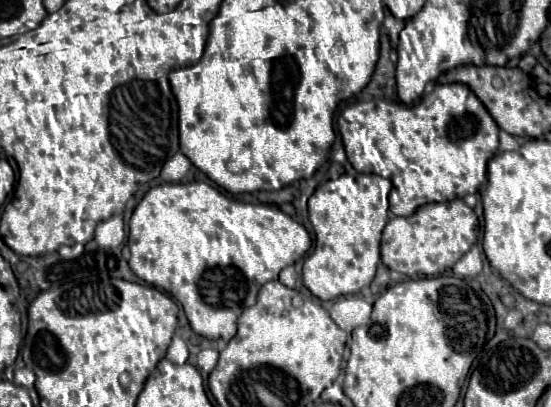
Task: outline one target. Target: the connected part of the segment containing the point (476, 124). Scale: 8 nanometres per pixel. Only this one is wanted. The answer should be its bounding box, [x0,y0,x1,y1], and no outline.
[338,83,500,217]

